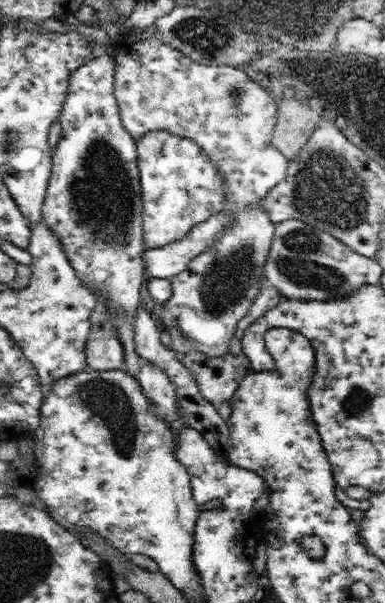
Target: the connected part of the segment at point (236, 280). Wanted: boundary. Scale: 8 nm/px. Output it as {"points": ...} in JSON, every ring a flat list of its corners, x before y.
{"points":[[154,26,143,31,137,31,131,29,131,31,124,30,119,37,113,41,113,59,115,60,115,88,114,95,118,103,118,110,120,111,120,119,125,127,125,130,131,134,131,137,137,142,141,139,141,136,149,131,169,131,173,135,183,136,193,140,197,143,197,146,203,149,203,153,207,154,207,157,213,160,213,164,223,172,223,178,225,178,226,188,226,205,223,207,223,214,233,214,233,223,229,229,225,229,225,233,221,235,221,239,213,245,213,247,207,247,201,255,193,257,189,262,189,265,179,272,175,277,170,279,171,289,173,295,171,299,163,302,158,306,155,313,156,319,161,325,164,323,164,329,168,327,177,327,193,344,197,347,199,352,204,355,215,357,225,355,229,349,231,341,233,341,233,335,235,333,237,324,240,319,243,319,244,315,247,315,255,296,259,293,259,286,264,277,264,265,266,262,267,254,270,250,270,245,273,239,275,223,271,223,268,213,262,209,261,201,265,199,265,195,273,189,279,182,283,182,288,170,288,159,274,146,272,142,272,134,278,121,278,102,273,100,271,93,268,93,261,85,258,85,247,74,245,69,239,69,232,66,211,66,201,65,197,62,193,62,193,59,183,55,178,49,159,41,154,36]]}

